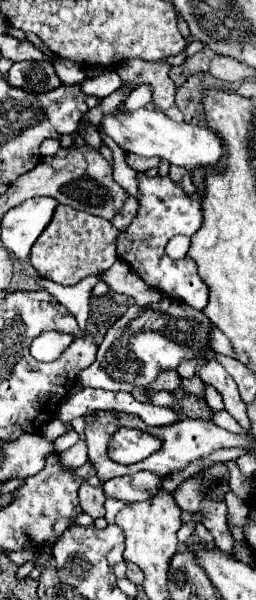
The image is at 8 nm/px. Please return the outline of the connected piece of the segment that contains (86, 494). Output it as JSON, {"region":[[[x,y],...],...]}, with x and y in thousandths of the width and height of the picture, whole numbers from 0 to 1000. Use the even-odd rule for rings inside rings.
{"region":[[[340,803],[316,807],[316,813],[309,813],[309,840],[316,840],[316,850],[332,857],[348,857],[355,863],[410,860],[402,837],[410,837],[410,823],[402,823],[395,810],[348,810]]]}

